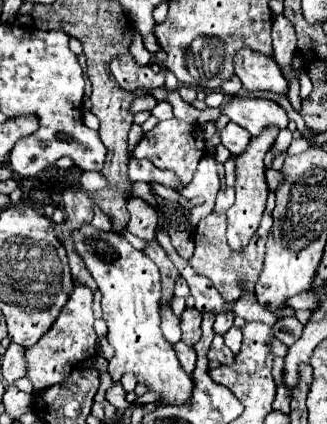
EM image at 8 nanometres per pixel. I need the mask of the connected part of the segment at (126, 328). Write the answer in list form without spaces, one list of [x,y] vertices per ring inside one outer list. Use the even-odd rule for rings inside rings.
[[[93,224],[75,230],[71,240],[103,294],[101,308],[109,326],[107,340],[115,348],[115,356],[109,360],[109,376],[113,382],[121,380],[125,372],[133,372],[139,384],[161,396],[161,404],[187,406],[195,384],[191,374],[179,366],[173,346],[163,338],[159,328],[161,274],[155,262],[151,262],[141,250],[135,250],[121,234],[99,230]]]

